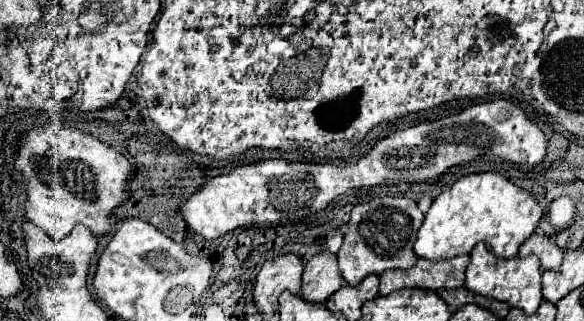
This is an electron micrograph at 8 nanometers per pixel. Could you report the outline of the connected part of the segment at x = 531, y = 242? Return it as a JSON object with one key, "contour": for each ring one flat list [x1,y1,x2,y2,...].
{"contour":[[537,233,531,235,519,247,519,257,527,257,527,255,537,255,541,261,541,269,545,269,545,271,557,271,563,261,563,253,553,243,553,239,545,237,545,235,537,235]]}

